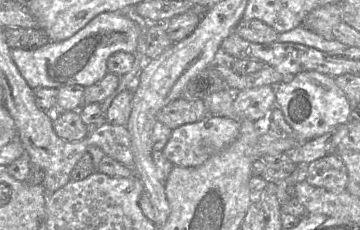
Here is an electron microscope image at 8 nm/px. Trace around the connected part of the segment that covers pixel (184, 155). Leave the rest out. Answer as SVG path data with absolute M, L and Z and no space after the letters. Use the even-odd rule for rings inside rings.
M208 116L201 121L184 124L172 130L162 152L173 163L174 167L196 167L234 142L239 136L239 131L240 124L237 120L227 117Z

